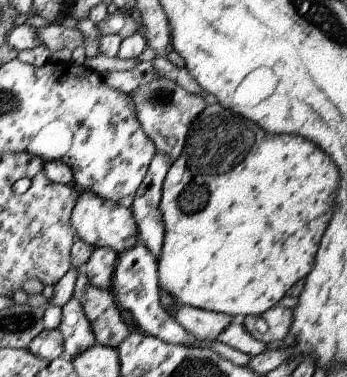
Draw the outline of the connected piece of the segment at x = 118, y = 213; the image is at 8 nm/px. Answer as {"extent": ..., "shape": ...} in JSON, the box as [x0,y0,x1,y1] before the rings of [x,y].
{"extent":[71,191,139,255],"shape":[[[80,191],[76,206],[72,210],[71,224],[74,226],[77,237],[94,248],[108,248],[117,255],[126,252],[128,248],[136,246],[139,241],[138,226],[131,208],[124,208],[114,201],[109,201],[92,192]]]}

